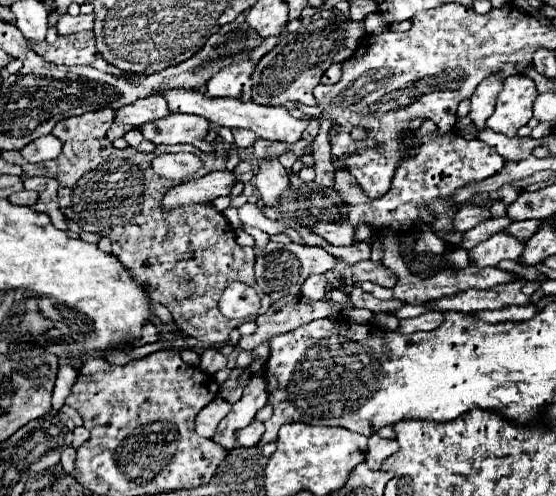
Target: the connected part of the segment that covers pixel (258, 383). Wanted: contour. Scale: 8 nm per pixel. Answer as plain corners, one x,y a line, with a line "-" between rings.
253,375
249,385
243,389
243,397
231,405
231,411
227,417
219,423
217,433
213,435
213,441
219,443
225,449
235,447
235,431
247,427
255,413
267,403
267,391
265,391
265,379
263,375

